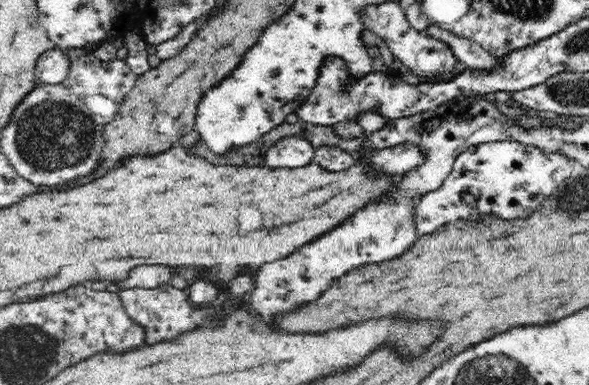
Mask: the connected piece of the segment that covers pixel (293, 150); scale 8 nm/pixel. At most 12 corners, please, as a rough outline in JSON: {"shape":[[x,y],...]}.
{"shape":[[283,137],[265,153],[267,166],[305,166],[314,146]]}

